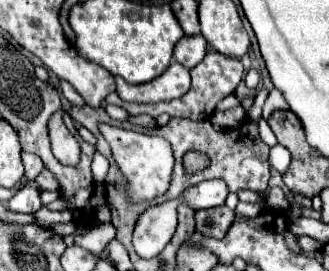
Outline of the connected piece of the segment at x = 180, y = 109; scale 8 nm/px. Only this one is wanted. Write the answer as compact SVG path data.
M206 53L206 57L194 67L190 69L190 75L192 75L192 87L190 91L180 97L180 99L174 99L174 101L168 101L168 103L154 103L154 105L138 105L138 103L126 103L122 101L116 93L108 95L108 103L112 105L120 105L128 111L128 115L150 115L150 117L158 117L162 113L168 113L170 117L188 117L192 121L204 121L204 119L210 119L218 101L224 99L226 95L234 93L234 89L238 87L238 83L242 81L242 75L244 75L244 67L240 63L240 59L234 59L234 57L226 57L222 53Z

